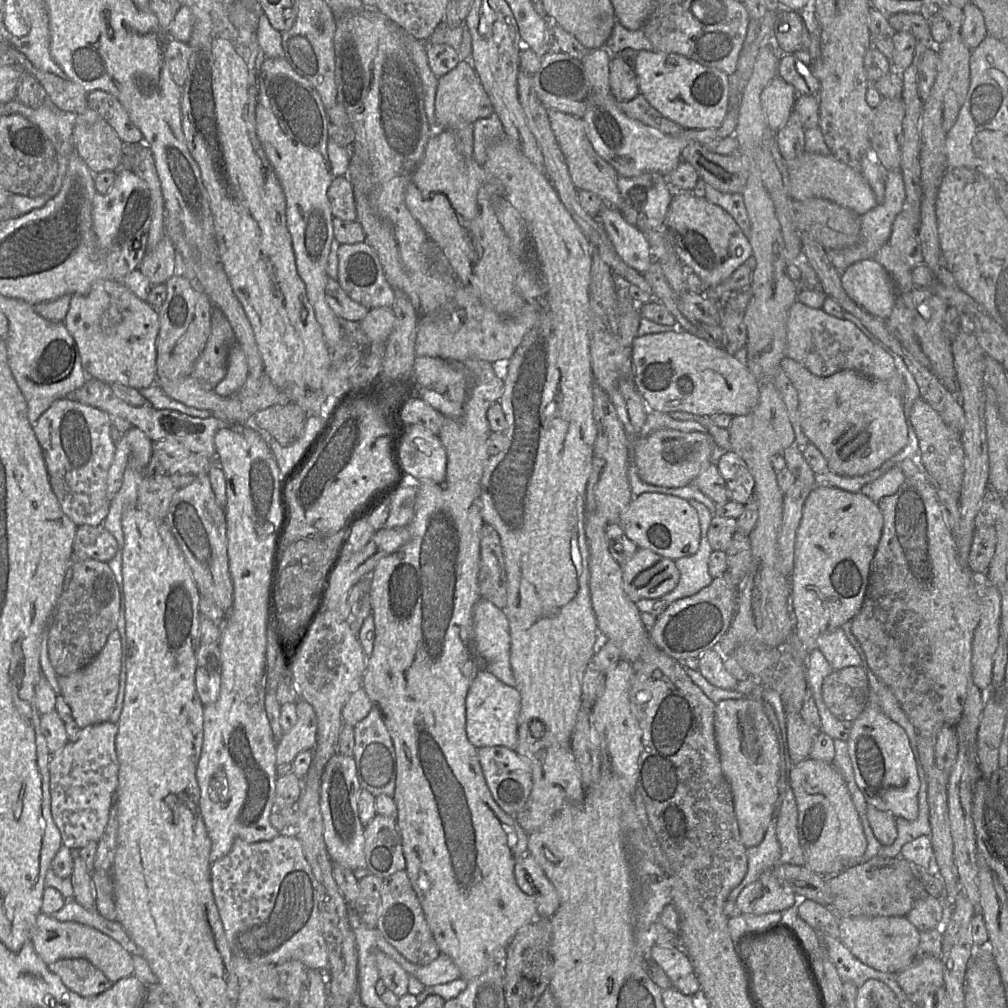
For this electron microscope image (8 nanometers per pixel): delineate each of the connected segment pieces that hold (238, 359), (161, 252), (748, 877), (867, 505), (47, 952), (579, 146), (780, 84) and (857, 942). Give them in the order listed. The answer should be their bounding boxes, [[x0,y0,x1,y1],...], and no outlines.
[[214,343,248,397],[138,234,176,285],[727,771,787,901],[790,484,883,650],[32,912,134,984],[547,110,621,210],[760,78,798,132],[838,916,920,973]]

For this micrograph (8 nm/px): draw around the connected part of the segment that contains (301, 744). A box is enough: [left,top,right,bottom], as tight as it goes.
[276,700,318,765]

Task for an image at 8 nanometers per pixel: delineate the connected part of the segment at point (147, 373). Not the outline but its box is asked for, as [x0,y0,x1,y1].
[63,280,159,390]

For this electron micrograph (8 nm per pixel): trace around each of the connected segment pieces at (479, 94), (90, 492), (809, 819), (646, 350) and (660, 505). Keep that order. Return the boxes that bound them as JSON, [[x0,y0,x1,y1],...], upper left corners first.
[[435,61,494,129],[33,398,116,527],[789,758,867,876],[631,331,759,416],[618,492,699,560]]

